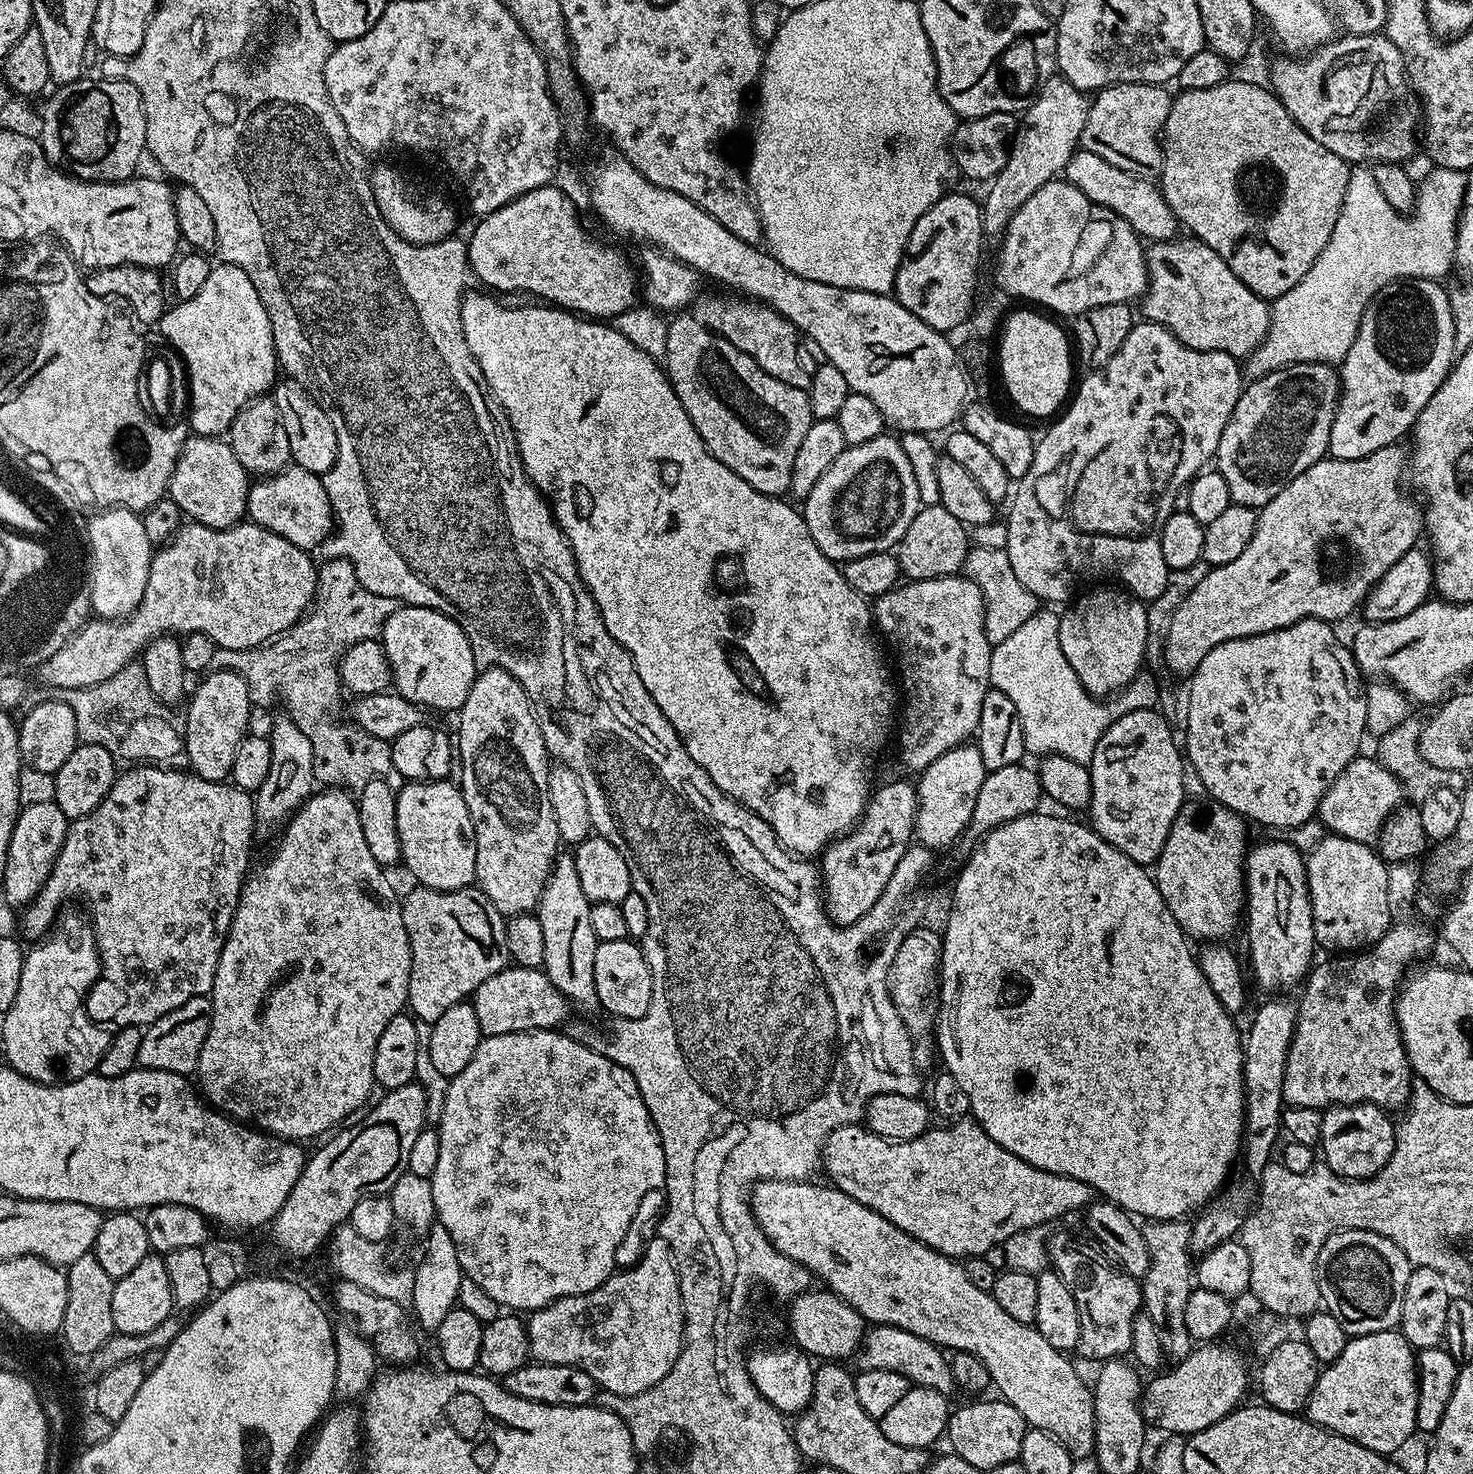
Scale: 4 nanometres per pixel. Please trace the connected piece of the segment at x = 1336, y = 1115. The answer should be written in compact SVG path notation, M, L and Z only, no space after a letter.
M1338 1104L1324 1112L1322 1138L1318 1148L1323 1163L1346 1180L1369 1180L1386 1166L1394 1154L1397 1125L1385 1109L1376 1104Z

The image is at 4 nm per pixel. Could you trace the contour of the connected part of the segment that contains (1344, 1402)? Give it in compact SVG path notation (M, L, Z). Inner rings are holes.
M1399 1330L1351 1337L1346 1350L1316 1379L1306 1405L1307 1419L1375 1452L1396 1454L1392 1452L1418 1432L1417 1355Z

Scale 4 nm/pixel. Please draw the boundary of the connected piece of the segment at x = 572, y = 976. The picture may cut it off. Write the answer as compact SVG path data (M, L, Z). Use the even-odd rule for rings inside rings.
M561 851L553 860L552 875L548 877L544 892L540 895L538 915L542 922L542 935L546 941L546 958L542 970L550 978L550 982L554 982L556 989L568 999L569 1005L576 1007L577 1004L582 1011L592 1012L600 1008L598 994L594 990L594 950L598 941L590 923L593 903L586 898L586 894L582 894L582 882L578 882L575 855L567 851Z

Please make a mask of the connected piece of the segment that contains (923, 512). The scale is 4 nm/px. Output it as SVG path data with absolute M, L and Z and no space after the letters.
M925 504L920 507L914 522L896 545L894 555L900 564L901 573L908 580L925 580L957 575L963 569L964 559L970 547L969 529L950 510L939 504Z

